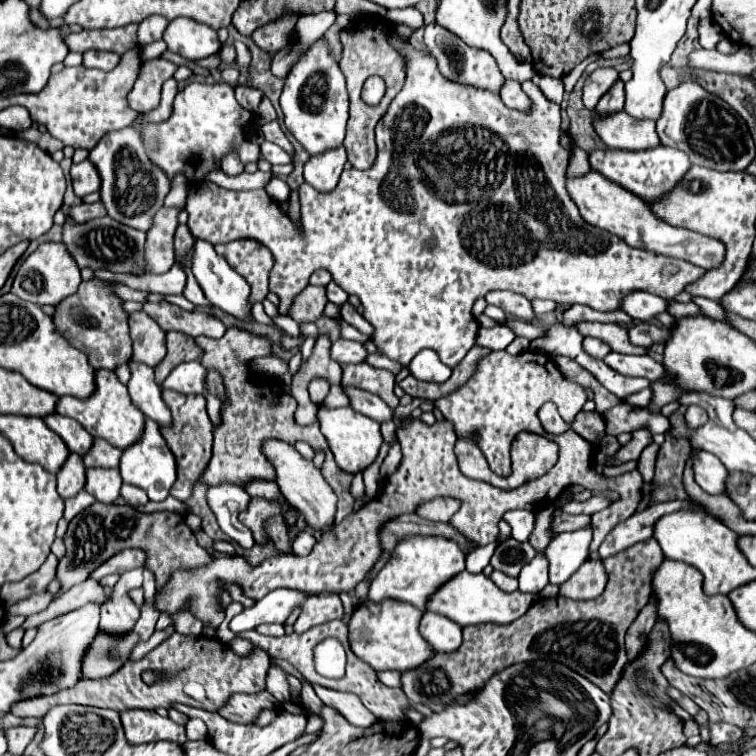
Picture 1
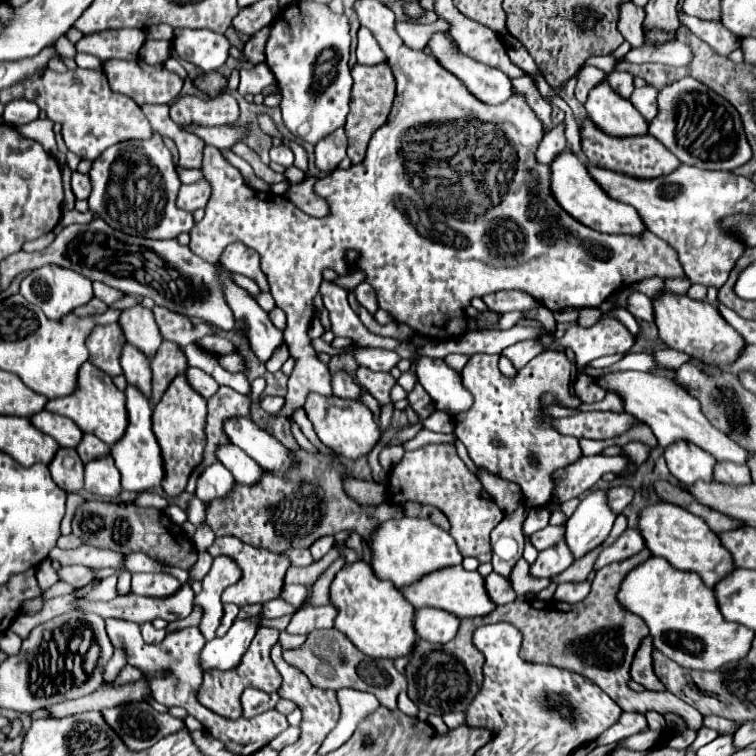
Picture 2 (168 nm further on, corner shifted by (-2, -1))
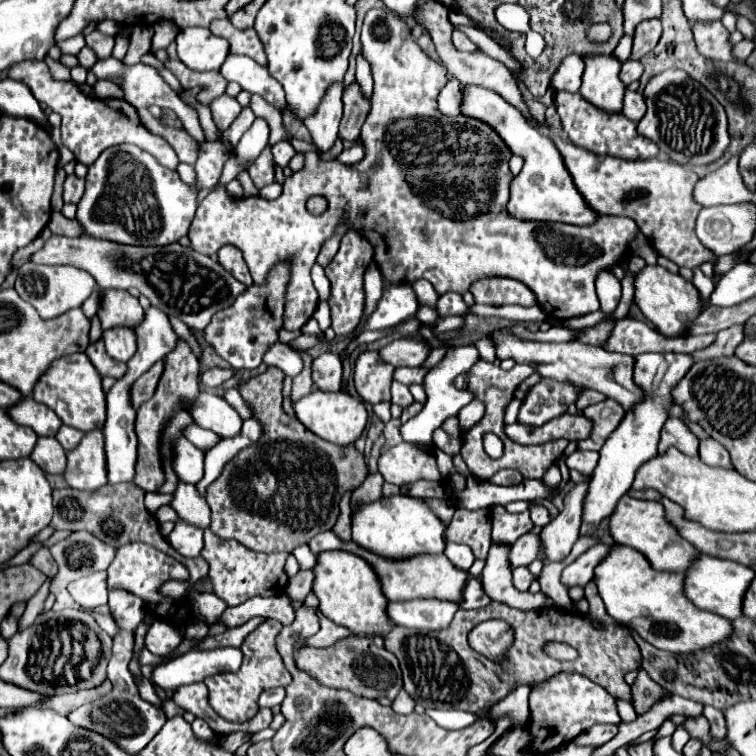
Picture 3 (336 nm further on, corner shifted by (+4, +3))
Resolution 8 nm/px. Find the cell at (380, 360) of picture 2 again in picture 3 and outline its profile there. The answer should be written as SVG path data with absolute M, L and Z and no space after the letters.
M402 338L378 350L380 358L392 366L420 366L424 358L428 356L428 352L430 352L428 344L414 342L414 340L402 340Z

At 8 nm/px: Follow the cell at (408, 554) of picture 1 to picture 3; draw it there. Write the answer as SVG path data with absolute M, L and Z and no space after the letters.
M396 494L392 498L380 498L378 502L364 504L352 520L352 540L364 550L386 558L386 560L406 560L422 554L442 554L444 524L430 512L430 508L408 494Z

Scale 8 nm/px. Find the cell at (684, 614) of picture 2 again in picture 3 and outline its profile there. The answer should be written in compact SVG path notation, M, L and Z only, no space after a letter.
M630 546L612 548L610 556L596 568L594 580L608 614L630 630L636 630L648 644L660 650L692 654L728 640L734 632L730 620L704 612L686 598L684 574L654 570L644 554Z

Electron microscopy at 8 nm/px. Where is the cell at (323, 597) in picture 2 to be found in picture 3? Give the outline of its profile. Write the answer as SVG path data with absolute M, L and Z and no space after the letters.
M350 494L344 496L344 500L340 502L340 520L336 522L336 526L332 528L332 532L344 542L350 542Z

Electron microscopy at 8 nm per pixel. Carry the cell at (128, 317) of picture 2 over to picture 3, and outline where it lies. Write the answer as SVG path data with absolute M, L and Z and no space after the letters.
M126 290L102 292L102 304L98 310L102 330L108 328L136 328L144 320L144 308L138 298L130 296Z

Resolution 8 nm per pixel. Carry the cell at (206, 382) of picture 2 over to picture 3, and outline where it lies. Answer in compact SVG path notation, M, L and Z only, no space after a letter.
M212 368L212 370L206 370L200 374L200 382L208 388L214 388L214 386L220 386L224 380L232 378L235 372L232 368L222 369L222 368Z

